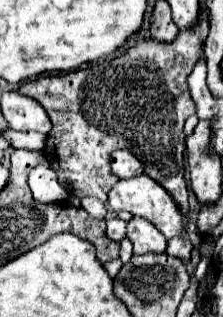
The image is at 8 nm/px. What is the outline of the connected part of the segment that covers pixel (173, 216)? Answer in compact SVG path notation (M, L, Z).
M147 174L135 176L135 178L127 178L127 180L119 180L107 194L107 204L117 212L117 210L127 210L133 216L141 216L145 220L149 220L167 240L175 238L175 236L183 236L189 238L193 242L193 246L201 246L203 236L199 236L199 230L193 222L185 222L177 204L173 202L173 198L165 192L163 186L159 186L155 180L151 180Z

